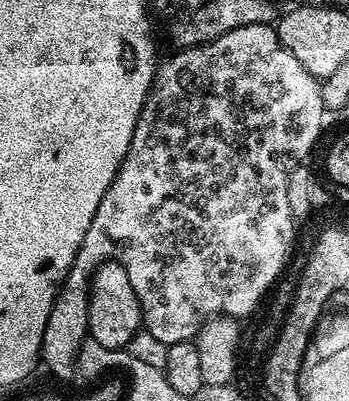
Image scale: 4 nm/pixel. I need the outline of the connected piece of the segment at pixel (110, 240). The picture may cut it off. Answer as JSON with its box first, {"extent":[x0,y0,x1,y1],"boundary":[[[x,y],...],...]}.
{"extent":[42,24,326,378],"boundary":[[[246,24],[242,28],[234,28],[230,32],[226,32],[222,36],[218,36],[209,42],[203,42],[200,46],[189,46],[187,48],[180,48],[175,51],[177,54],[172,54],[168,59],[161,61],[156,67],[156,79],[152,82],[152,90],[148,94],[148,99],[144,102],[144,107],[140,113],[138,124],[134,128],[134,140],[130,140],[130,148],[126,152],[126,156],[120,165],[120,171],[114,176],[114,180],[110,184],[110,188],[106,192],[106,196],[102,196],[102,204],[98,204],[98,212],[94,212],[94,220],[90,224],[90,228],[86,232],[86,236],[82,240],[82,244],[76,253],[74,264],[70,268],[68,277],[64,279],[64,285],[60,287],[56,295],[56,303],[52,305],[50,312],[50,320],[46,324],[46,332],[44,333],[44,345],[42,347],[42,362],[43,365],[48,365],[48,370],[56,378],[68,378],[72,373],[77,373],[77,358],[80,352],[80,345],[89,337],[88,333],[88,292],[90,289],[90,279],[96,273],[96,269],[100,265],[109,260],[115,260],[124,265],[126,272],[130,276],[130,284],[134,288],[134,292],[140,297],[140,308],[144,311],[143,325],[146,330],[152,333],[152,338],[156,342],[161,342],[161,347],[167,348],[178,344],[179,342],[190,342],[195,339],[196,335],[200,333],[200,329],[204,326],[207,319],[213,316],[227,316],[237,320],[244,320],[247,314],[252,314],[256,310],[256,305],[265,301],[266,295],[272,290],[277,282],[278,277],[284,270],[284,266],[288,262],[289,255],[292,254],[296,246],[296,234],[298,222],[297,219],[292,219],[292,210],[294,211],[294,203],[290,193],[290,187],[293,185],[292,173],[300,166],[300,161],[311,152],[316,146],[316,141],[320,138],[320,129],[324,126],[324,117],[326,111],[322,104],[322,92],[320,91],[320,82],[311,74],[306,72],[306,68],[302,68],[302,64],[298,64],[298,60],[294,60],[294,56],[282,44],[282,40],[277,36],[275,29],[268,24]]]}

